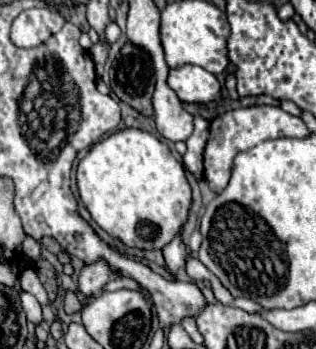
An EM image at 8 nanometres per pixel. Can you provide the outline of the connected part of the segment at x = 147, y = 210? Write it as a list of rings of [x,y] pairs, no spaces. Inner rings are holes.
[[[140,129],[118,131],[88,151],[78,165],[78,193],[92,219],[110,237],[142,251],[164,249],[182,231],[192,205],[192,187],[186,179],[182,163],[172,155],[168,145]]]

